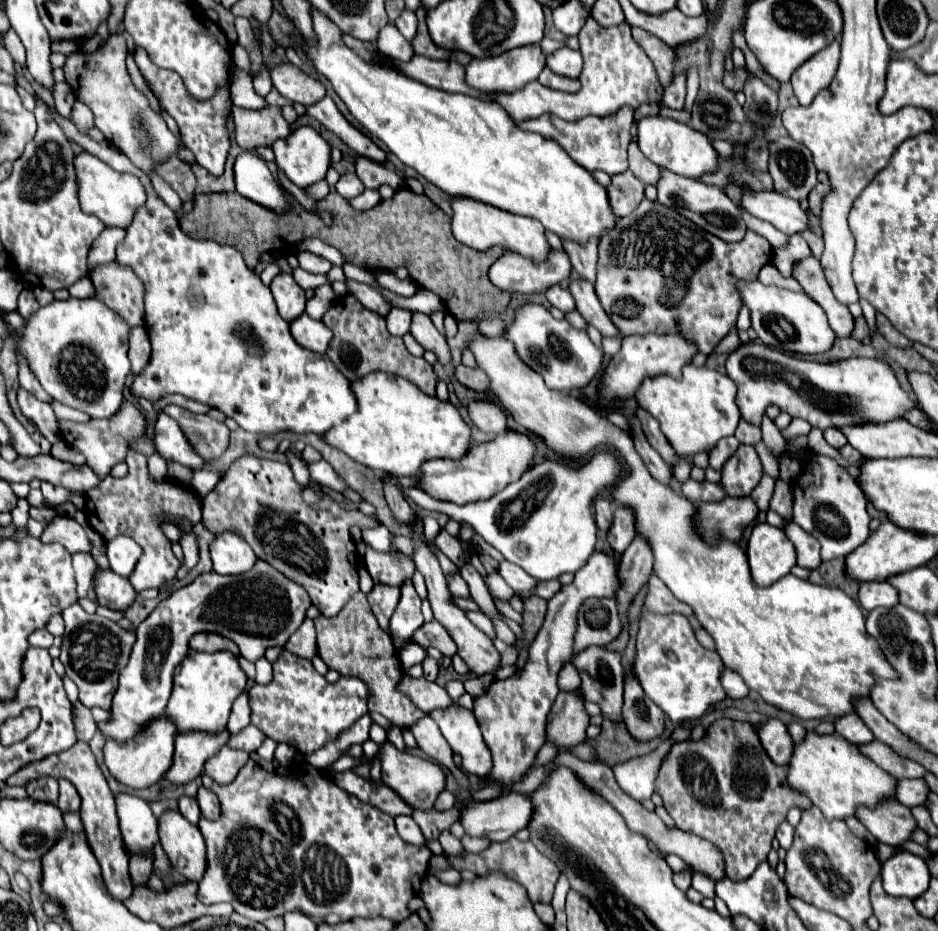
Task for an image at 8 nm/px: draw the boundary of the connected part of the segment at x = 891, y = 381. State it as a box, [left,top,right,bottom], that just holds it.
[727,344,915,430]

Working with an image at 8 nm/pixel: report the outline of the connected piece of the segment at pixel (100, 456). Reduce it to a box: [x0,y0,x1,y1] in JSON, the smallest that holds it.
[61,400,145,480]

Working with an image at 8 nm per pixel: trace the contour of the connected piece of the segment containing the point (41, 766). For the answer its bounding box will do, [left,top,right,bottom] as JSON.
[7,742,133,900]

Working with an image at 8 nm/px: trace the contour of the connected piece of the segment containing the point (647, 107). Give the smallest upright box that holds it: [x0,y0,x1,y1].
[633,104,660,126]

